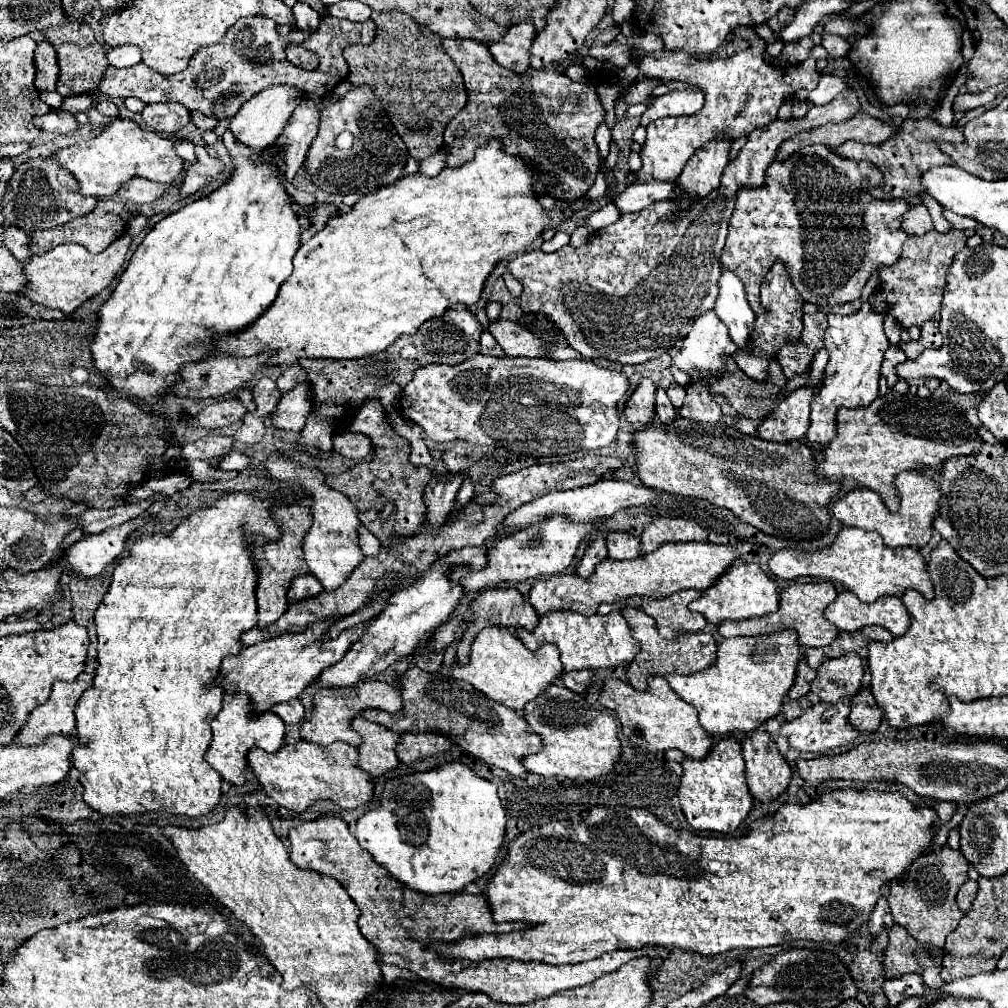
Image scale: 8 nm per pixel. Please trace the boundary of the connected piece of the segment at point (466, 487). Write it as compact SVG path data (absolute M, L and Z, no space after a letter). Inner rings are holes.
M469 477L463 480L459 492L460 492L460 508L456 509L461 509L461 507L464 507L474 496L475 488L471 483Z

